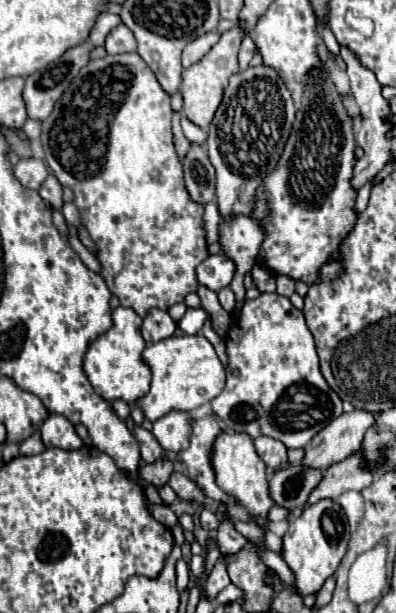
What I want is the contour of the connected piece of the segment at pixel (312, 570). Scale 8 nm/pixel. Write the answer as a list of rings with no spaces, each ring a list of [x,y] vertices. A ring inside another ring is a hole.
[[[320,499],[316,505],[308,505],[302,515],[290,523],[288,533],[284,535],[282,557],[296,575],[294,587],[302,595],[316,593],[324,581],[336,573],[342,557],[346,555],[350,541],[350,525],[346,513],[332,499]]]

